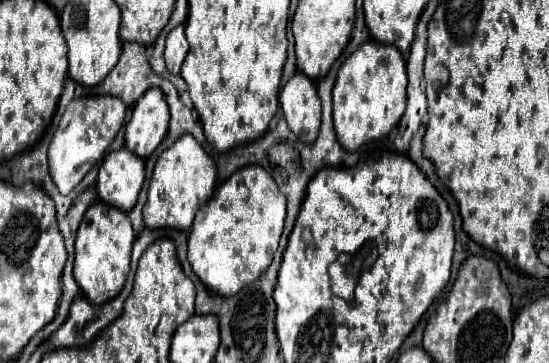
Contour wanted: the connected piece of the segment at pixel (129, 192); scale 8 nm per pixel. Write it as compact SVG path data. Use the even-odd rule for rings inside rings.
M126 148L112 150L100 164L96 190L102 202L128 212L144 184L144 160Z

